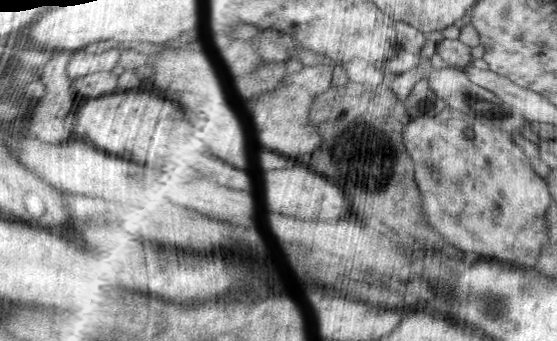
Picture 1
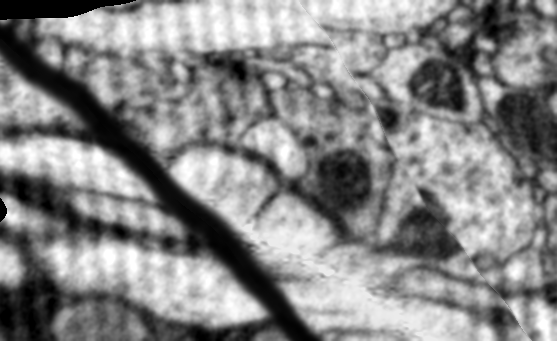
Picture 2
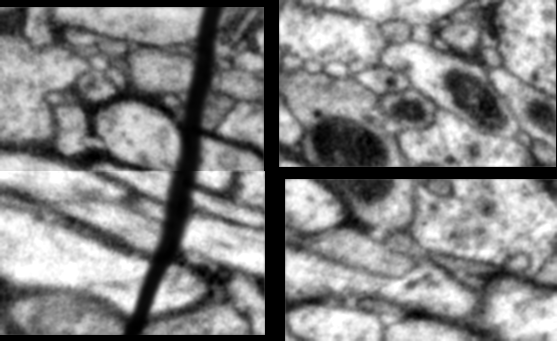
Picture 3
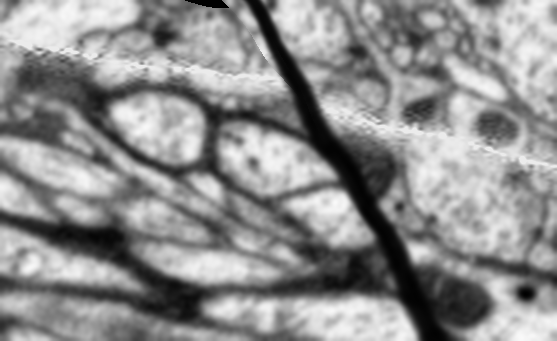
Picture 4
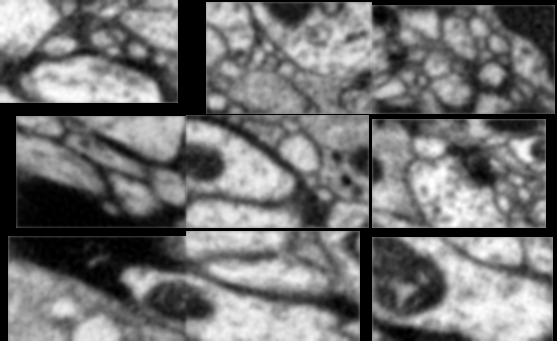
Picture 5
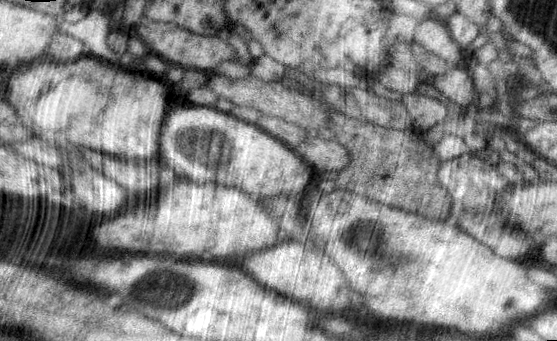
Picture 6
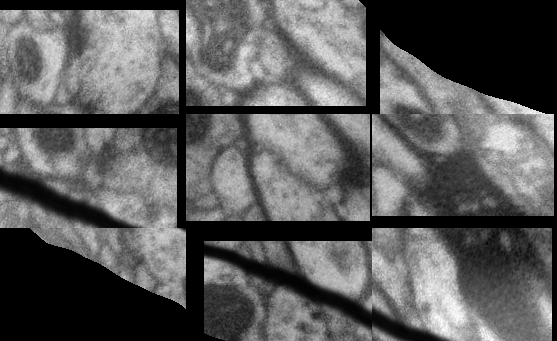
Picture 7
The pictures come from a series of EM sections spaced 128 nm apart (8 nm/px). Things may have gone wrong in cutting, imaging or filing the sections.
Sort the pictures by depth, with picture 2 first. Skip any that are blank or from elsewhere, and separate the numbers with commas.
2, 3, 1, 4, 7, 5, 6

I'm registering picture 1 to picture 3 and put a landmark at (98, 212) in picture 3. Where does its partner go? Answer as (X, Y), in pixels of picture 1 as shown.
(90, 228)

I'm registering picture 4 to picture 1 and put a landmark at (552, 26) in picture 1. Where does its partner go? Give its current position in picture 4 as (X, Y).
(545, 4)

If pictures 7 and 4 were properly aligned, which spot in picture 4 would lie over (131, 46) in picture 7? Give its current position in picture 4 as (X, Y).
(458, 206)

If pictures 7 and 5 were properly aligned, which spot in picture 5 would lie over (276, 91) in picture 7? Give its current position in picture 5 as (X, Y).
(306, 246)

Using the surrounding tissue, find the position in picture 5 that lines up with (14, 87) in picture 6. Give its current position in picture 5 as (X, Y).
(9, 76)

